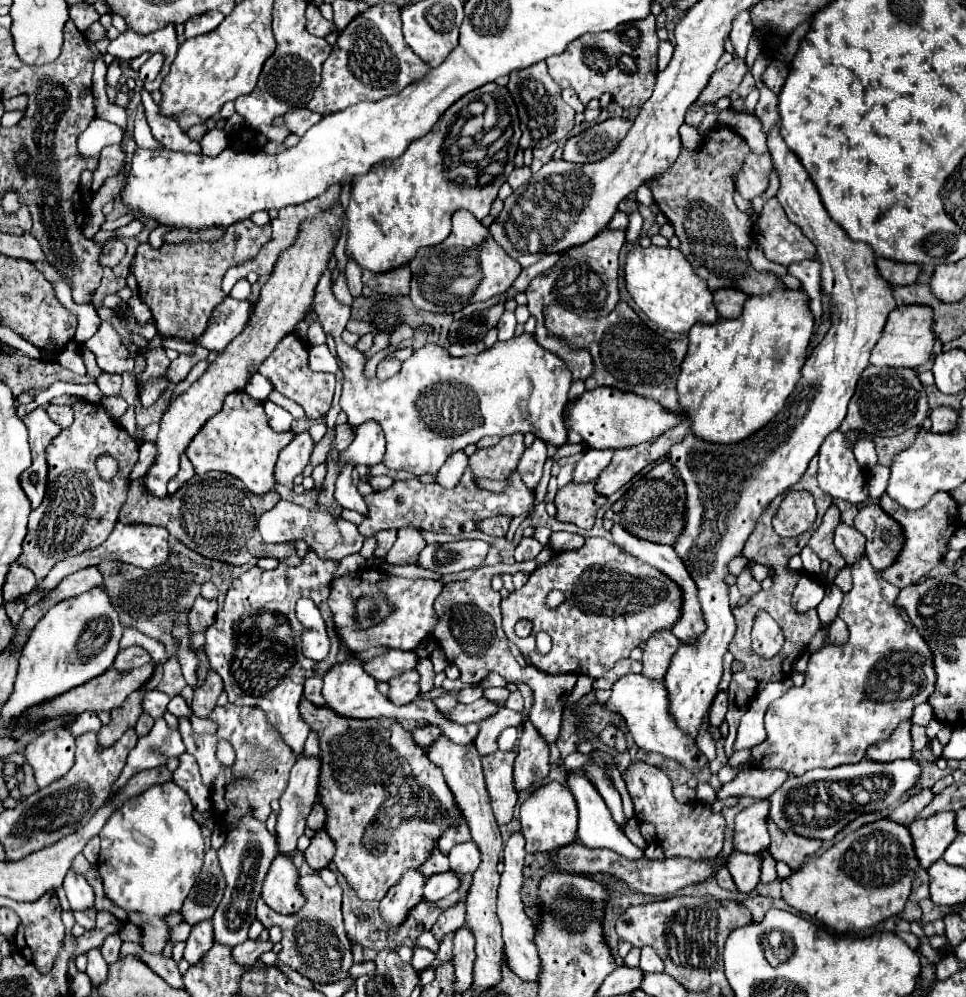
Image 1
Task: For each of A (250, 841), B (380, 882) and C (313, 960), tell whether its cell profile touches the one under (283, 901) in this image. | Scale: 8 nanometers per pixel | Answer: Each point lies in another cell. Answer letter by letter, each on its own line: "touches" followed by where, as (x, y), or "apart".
A: touches (266, 874)
B: apart
C: touches (287, 914)

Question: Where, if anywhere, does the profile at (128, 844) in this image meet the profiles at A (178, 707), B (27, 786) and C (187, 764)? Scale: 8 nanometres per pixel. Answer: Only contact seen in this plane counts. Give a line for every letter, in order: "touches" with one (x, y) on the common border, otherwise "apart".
A: apart
B: apart
C: touches (185, 792)

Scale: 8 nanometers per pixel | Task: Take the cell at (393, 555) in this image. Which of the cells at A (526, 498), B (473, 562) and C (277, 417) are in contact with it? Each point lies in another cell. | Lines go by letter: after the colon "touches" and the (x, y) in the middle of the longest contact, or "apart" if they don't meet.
A: touches (409, 526)
B: touches (419, 553)
C: apart

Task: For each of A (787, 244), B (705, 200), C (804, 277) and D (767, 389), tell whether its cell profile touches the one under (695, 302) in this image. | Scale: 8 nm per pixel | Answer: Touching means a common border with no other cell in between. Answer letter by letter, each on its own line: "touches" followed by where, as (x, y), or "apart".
A: apart
B: touches (693, 270)
C: apart
D: touches (701, 322)

